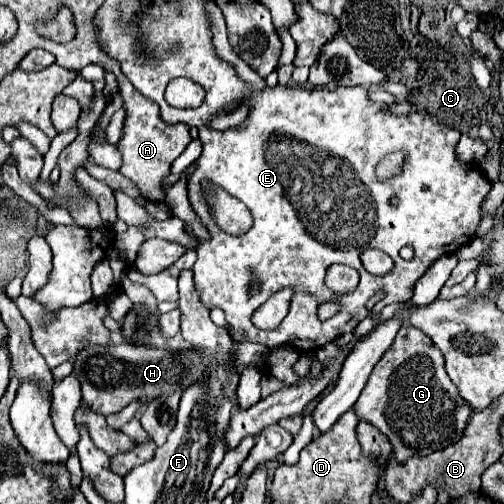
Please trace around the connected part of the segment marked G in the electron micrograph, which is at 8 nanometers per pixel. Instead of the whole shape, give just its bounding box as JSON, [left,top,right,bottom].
[355,328,473,466]

